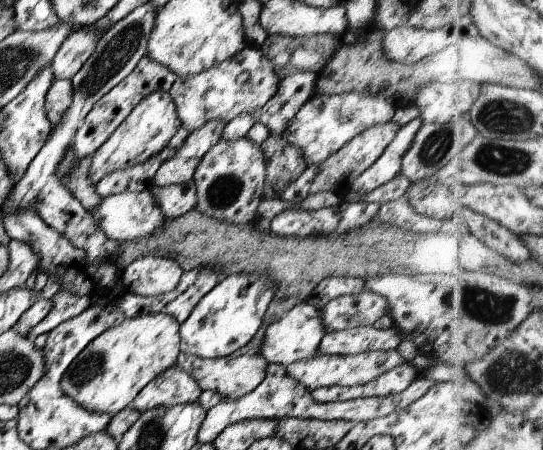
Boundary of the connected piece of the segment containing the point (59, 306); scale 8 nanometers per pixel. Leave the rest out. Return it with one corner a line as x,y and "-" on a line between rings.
63,289
57,290
53,295
53,304
51,304
47,315
30,329
28,336
35,338
40,333
48,333
61,322
79,315
89,305
91,305
91,301
88,296
70,294

